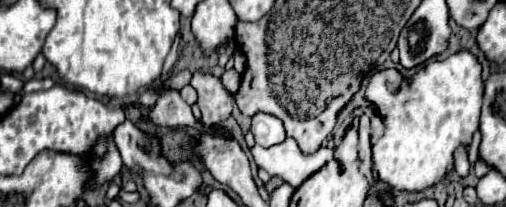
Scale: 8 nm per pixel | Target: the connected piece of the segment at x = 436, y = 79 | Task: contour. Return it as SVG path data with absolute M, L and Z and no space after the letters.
M459 51L443 61L431 61L423 71L409 79L403 79L395 69L379 71L371 77L365 97L377 105L379 115L385 123L383 137L373 145L373 159L379 179L393 191L421 191L443 179L449 165L453 163L453 151L465 143L469 147L475 129L479 127L483 81L481 63L469 51Z

